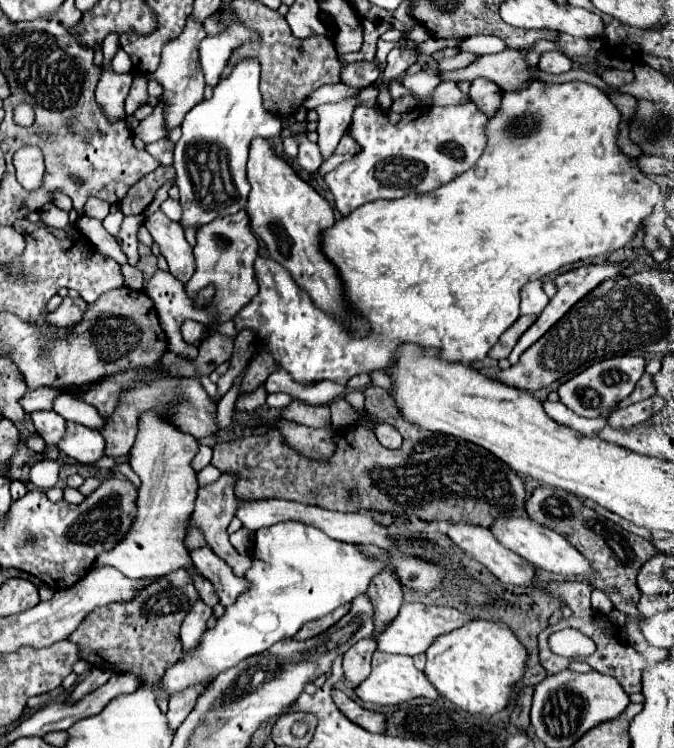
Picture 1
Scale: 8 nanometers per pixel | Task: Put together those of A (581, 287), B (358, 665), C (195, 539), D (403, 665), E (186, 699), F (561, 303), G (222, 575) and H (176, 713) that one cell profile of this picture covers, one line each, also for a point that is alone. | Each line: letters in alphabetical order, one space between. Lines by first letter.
A F
B
C
D
E H
G

